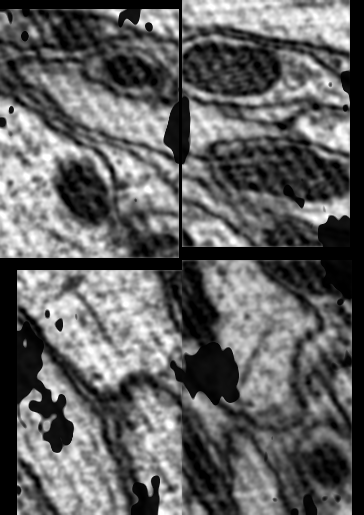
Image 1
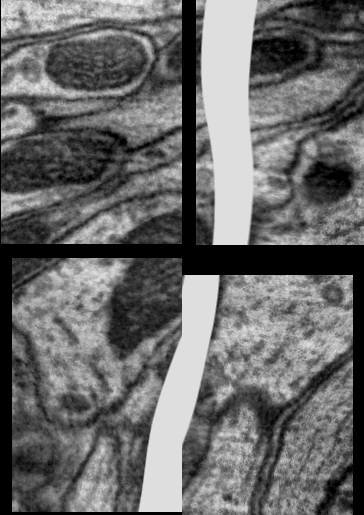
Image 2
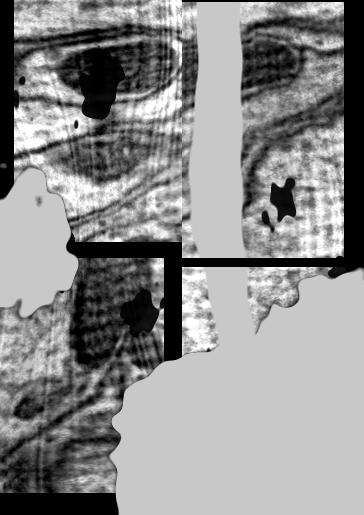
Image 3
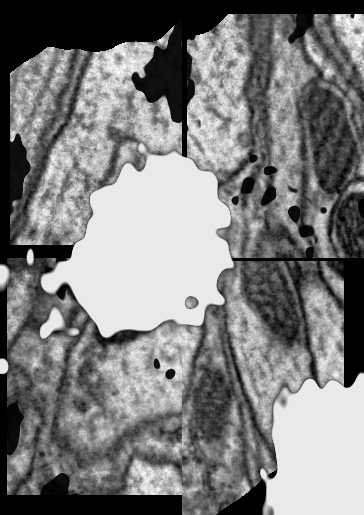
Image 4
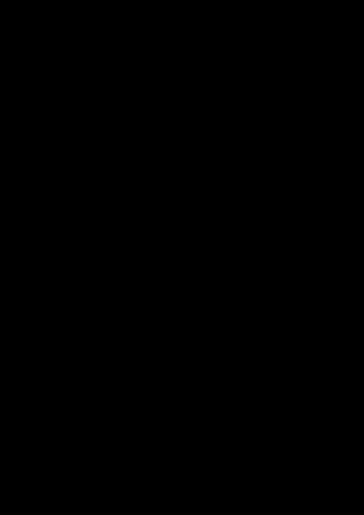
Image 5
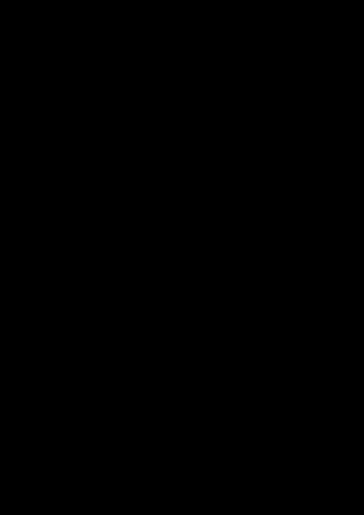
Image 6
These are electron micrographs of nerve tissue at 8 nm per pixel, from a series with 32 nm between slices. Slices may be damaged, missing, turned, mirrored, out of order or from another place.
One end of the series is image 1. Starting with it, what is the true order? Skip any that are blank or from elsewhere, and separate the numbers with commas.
1, 2, 4, 3

